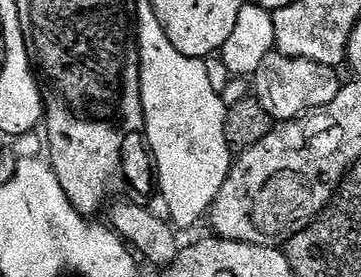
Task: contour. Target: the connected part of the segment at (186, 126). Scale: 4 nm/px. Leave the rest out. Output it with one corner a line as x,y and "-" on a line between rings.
161,35
153,49
141,49
141,102
145,112
146,142
154,159
155,175
159,193
162,193
167,205
168,218
176,228
187,229
195,224
212,208
213,201
229,178
232,169
233,150
226,136
229,107
220,95
218,86
213,86
209,78
209,69
200,57
183,55

